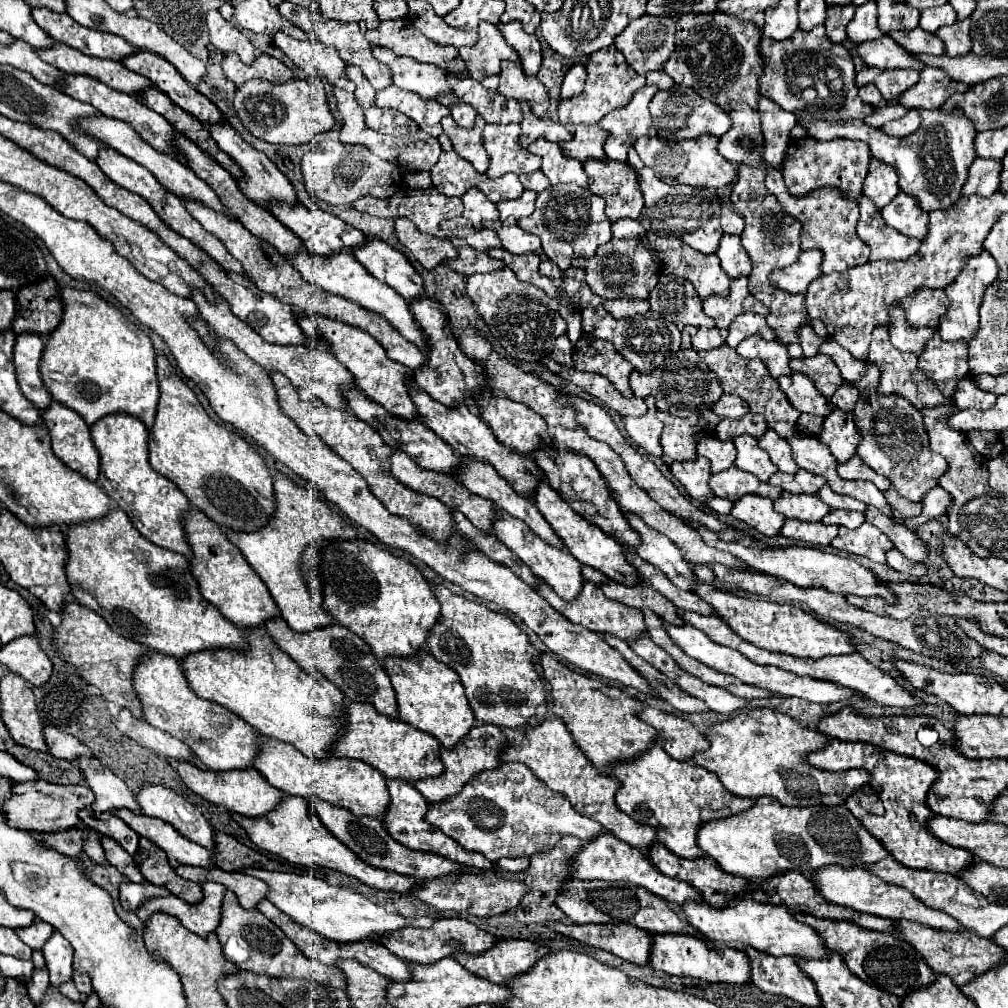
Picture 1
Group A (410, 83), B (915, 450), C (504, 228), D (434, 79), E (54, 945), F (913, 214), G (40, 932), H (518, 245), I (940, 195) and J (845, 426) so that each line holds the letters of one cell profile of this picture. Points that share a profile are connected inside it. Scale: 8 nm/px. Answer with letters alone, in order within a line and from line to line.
A D
B
C H
E
F
G
I
J

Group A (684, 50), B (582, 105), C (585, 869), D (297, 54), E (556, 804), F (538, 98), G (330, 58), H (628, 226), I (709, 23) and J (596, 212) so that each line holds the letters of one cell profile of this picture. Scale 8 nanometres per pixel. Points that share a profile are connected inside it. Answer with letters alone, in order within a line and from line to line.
A I
B
C
D G
E
F
H
J

